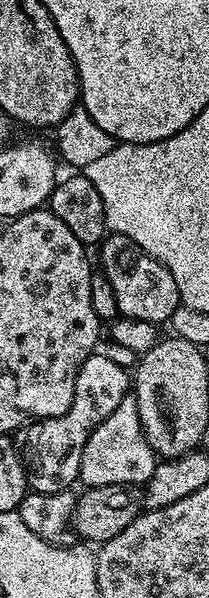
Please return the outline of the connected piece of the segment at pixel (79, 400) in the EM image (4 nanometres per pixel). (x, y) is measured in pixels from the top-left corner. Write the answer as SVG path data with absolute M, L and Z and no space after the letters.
M92 354L79 368L75 379L75 393L73 394L73 406L65 410L57 418L34 421L26 429L27 437L21 440L21 455L23 468L27 472L27 487L33 492L65 492L79 479L79 467L81 466L81 454L85 450L85 442L91 431L117 406L121 398L129 395L133 380L128 369L117 366L117 362L109 362L105 354Z

